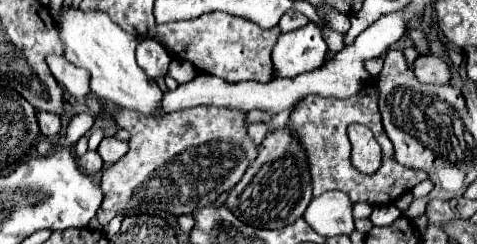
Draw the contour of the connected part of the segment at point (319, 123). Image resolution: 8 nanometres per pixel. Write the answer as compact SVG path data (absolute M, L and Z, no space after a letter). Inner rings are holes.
M373 83L367 85L367 89L361 89L355 97L349 99L327 99L318 95L309 95L295 105L295 109L289 115L287 129L291 131L291 137L305 149L307 161L309 161L309 171L311 171L311 183L313 183L313 197L339 189L349 195L353 203L359 201L391 201L395 203L403 193L411 191L417 183L425 181L427 175L423 171L413 171L403 165L399 165L393 159L393 143L383 131L381 125L381 115L377 107L377 89ZM351 123L361 123L373 129L373 135L377 143L381 145L383 159L381 167L373 175L365 175L351 165L351 143L347 137L347 127Z

